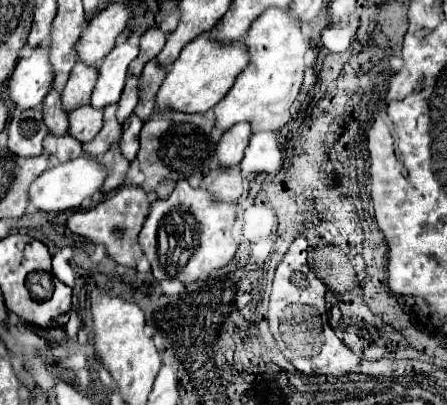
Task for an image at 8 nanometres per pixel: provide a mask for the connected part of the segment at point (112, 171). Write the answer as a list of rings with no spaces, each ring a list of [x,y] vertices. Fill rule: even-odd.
[[[119,145],[109,147],[109,151],[103,153],[101,163],[105,163],[105,167],[107,167],[107,179],[103,183],[103,191],[107,193],[107,191],[113,191],[113,189],[121,187],[123,181],[127,179],[127,171],[129,171],[131,163],[123,157]]]

